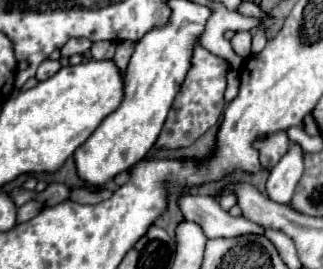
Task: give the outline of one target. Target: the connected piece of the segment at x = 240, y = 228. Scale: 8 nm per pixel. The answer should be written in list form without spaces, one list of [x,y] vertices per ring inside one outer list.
[[[186,192],[178,198],[178,208],[186,220],[192,220],[202,226],[206,238],[228,238],[264,232],[258,224],[246,220],[244,216],[230,216],[226,210],[220,208],[220,204],[212,196],[192,196]]]

